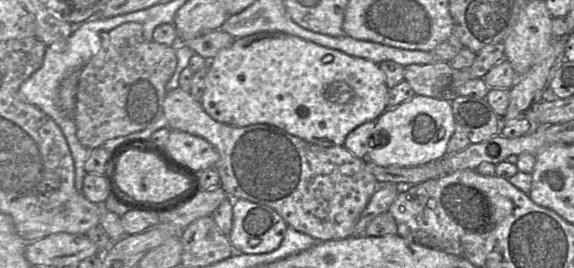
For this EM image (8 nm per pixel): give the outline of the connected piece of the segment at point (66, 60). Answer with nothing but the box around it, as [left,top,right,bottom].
[18,17,117,158]

